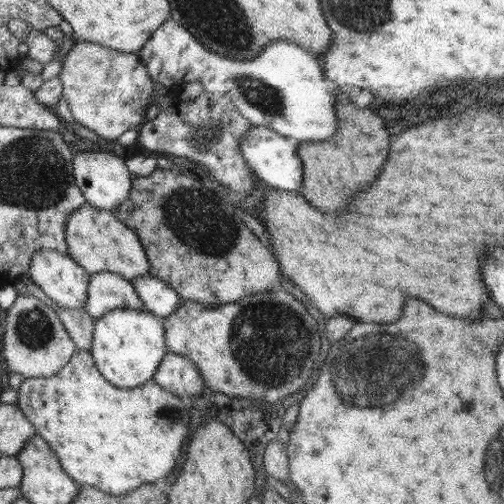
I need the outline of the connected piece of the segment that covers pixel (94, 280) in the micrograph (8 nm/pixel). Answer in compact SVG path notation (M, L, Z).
M103 271L90 278L88 301L84 310L94 319L116 308L146 310L146 305L136 293L135 284L122 276Z

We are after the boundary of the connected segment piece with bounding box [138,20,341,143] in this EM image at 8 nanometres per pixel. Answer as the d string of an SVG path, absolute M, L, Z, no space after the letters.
M166 20L160 28L154 30L153 36L150 36L148 42L142 46L138 56L146 65L152 82L160 82L165 88L178 86L178 84L186 86L186 84L198 80L204 87L204 95L212 103L218 97L222 97L222 93L230 93L240 115L250 120L253 126L270 128L270 130L278 132L280 136L292 138L299 143L324 142L336 134L338 115L336 115L334 104L336 104L336 92L340 90L341 86L326 78L319 56L308 52L297 44L284 42L284 40L270 42L252 61L231 60L215 53L204 48L181 24L176 24L174 20Z

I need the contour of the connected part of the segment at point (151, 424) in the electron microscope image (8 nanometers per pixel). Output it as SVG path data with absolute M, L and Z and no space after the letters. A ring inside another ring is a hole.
M77 349L74 354L72 354L72 358L70 358L54 376L25 378L17 391L19 393L19 400L18 403L16 403L17 406L24 412L24 415L28 417L30 423L34 425L36 434L40 435L40 437L50 444L52 451L54 451L58 459L60 459L64 471L80 485L90 485L94 488L98 488L98 490L102 492L116 494L116 496L128 494L128 492L136 490L136 488L142 486L142 484L152 484L152 482L156 482L156 480L164 480L164 478L172 476L172 474L174 474L174 468L180 464L182 450L184 450L184 446L186 446L186 439L190 437L190 430L192 430L193 426L191 410L184 398L176 398L176 395L164 389L164 387L159 384L156 384L153 380L148 380L148 382L144 382L142 386L136 386L136 388L118 388L114 386L114 384L110 384L110 381L106 380L102 376L102 373L98 371L98 367L96 367L96 363L94 363L94 359L88 350Z

